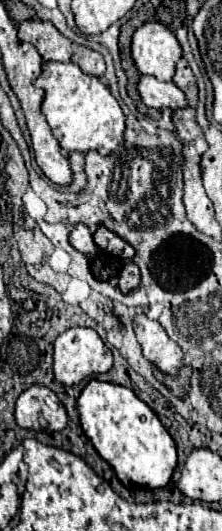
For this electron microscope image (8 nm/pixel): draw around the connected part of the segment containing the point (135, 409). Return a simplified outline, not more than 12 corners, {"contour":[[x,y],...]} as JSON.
{"contour":[[91,380],[83,432],[123,486],[163,488],[177,446],[133,390]]}

